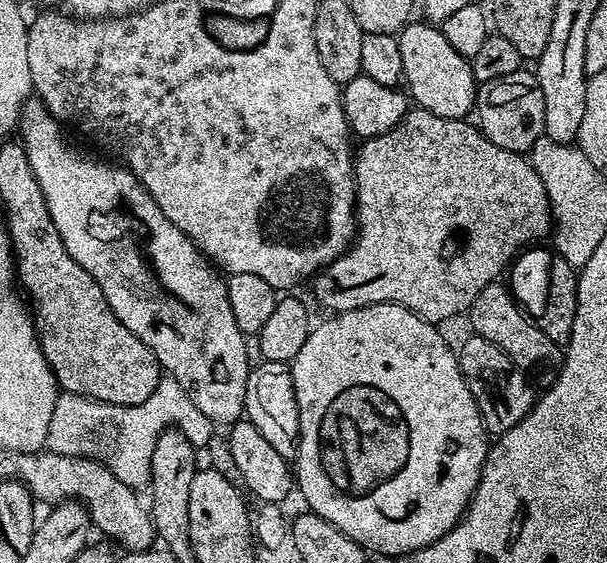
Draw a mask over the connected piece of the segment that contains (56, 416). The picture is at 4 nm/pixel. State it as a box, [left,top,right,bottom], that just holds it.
[44,376,216,489]

